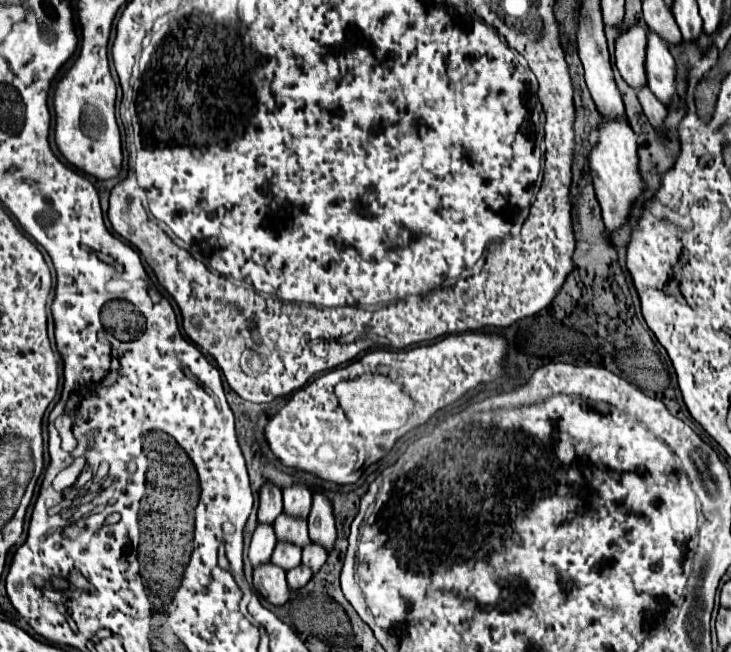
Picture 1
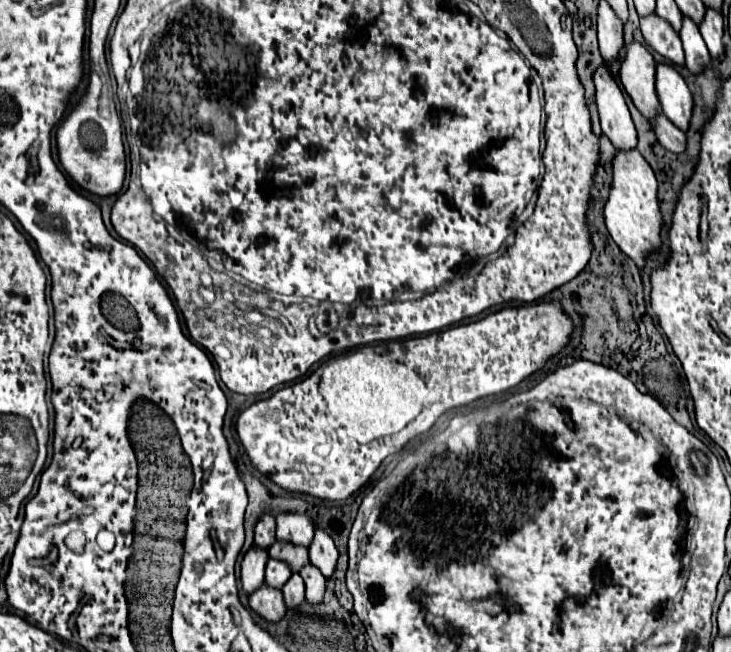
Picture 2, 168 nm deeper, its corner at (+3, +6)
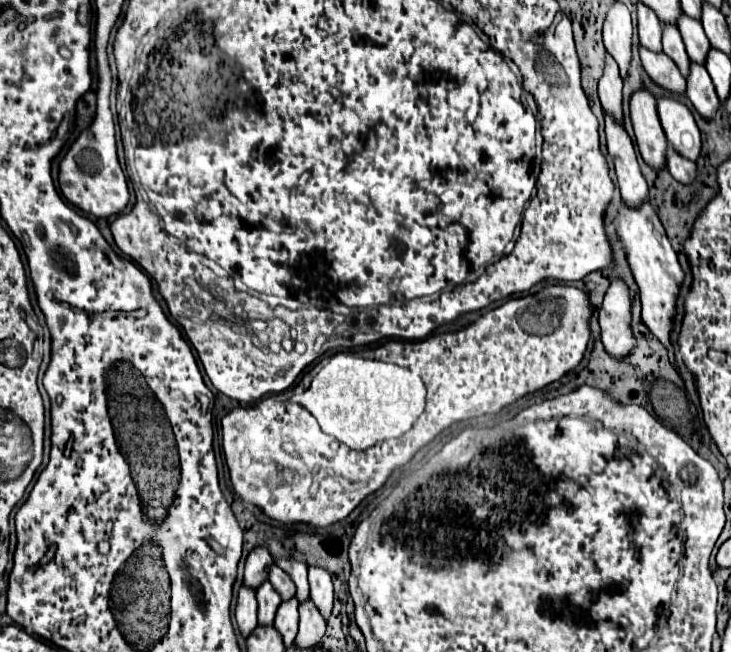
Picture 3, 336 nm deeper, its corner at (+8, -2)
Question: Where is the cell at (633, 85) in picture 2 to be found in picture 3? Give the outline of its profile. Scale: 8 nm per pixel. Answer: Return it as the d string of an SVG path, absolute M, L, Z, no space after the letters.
M640 90L632 96L630 118L636 132L636 144L644 162L648 166L654 166L654 170L666 168L668 140L656 114L656 100L650 92Z

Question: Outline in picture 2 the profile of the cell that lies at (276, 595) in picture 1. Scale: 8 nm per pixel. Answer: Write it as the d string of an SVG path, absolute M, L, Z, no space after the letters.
M267 582L249 596L249 606L251 606L251 610L255 610L257 614L261 614L263 618L267 618L271 622L281 620L287 610L285 602L283 602L283 592L267 586Z

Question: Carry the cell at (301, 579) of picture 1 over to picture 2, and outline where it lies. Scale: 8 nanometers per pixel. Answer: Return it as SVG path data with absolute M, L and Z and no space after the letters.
M291 574L291 578L285 582L285 586L281 590L283 590L285 604L289 608L295 608L305 600L305 582L299 574Z

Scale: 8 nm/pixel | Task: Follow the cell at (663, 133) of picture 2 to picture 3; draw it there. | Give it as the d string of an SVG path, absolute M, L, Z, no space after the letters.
M674 150L668 152L668 162L666 162L666 166L668 166L670 174L672 174L678 182L682 182L682 184L690 184L690 182L694 182L694 178L696 178L696 164L690 162L690 160L686 160L686 158L682 158L682 156L676 154Z

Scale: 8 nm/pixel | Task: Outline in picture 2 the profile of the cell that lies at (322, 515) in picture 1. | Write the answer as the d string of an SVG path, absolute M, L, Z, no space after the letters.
M317 526L313 542L309 546L309 560L311 560L311 564L315 564L325 578L329 578L333 574L333 570L335 570L337 556L339 556L339 552L337 552L331 536Z

